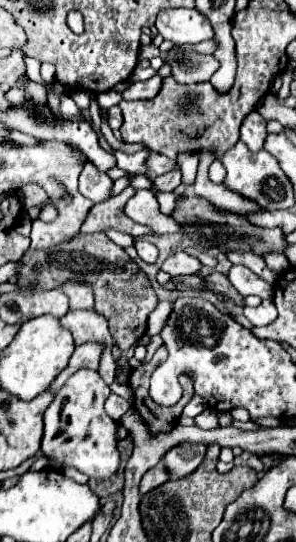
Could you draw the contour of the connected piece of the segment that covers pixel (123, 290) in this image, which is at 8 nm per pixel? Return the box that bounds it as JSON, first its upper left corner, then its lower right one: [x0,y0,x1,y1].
[18,233,158,351]

